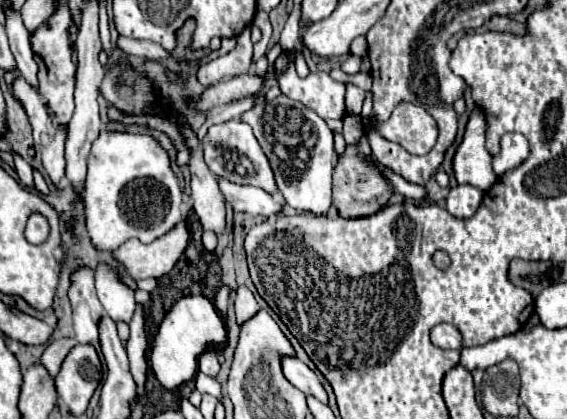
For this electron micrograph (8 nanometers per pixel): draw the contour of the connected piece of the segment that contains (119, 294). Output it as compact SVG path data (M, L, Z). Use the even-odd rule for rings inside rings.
M97 264L95 268L95 288L101 306L115 320L129 322L135 312L135 296L133 290L123 284L119 272L109 264Z

